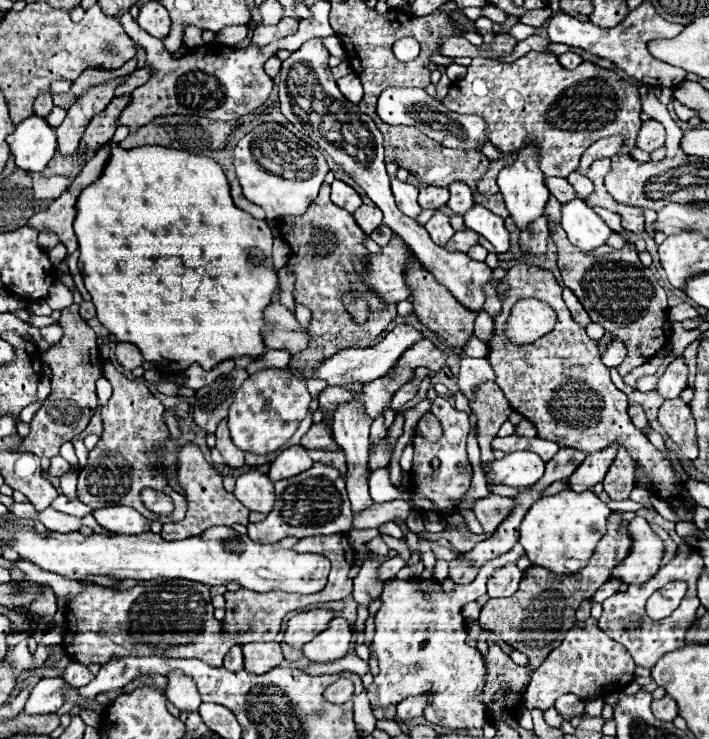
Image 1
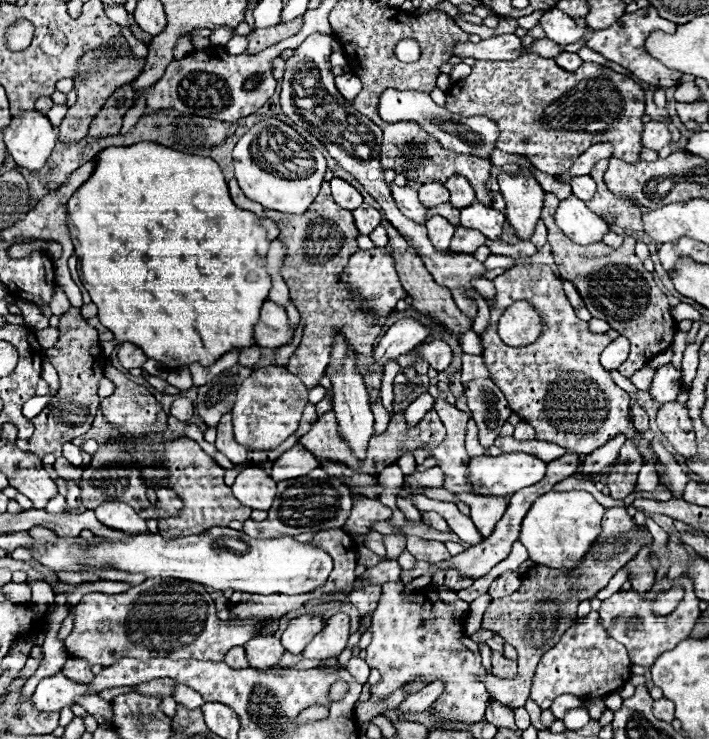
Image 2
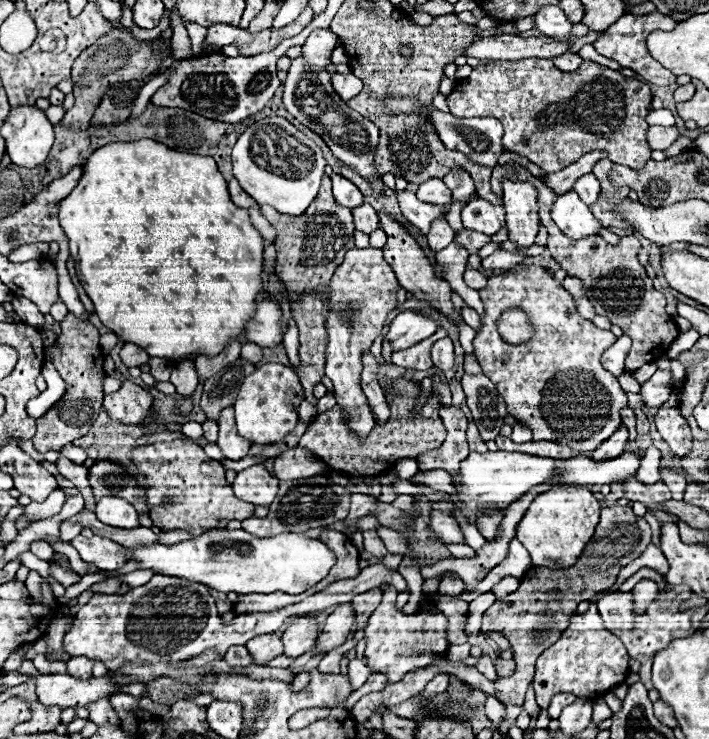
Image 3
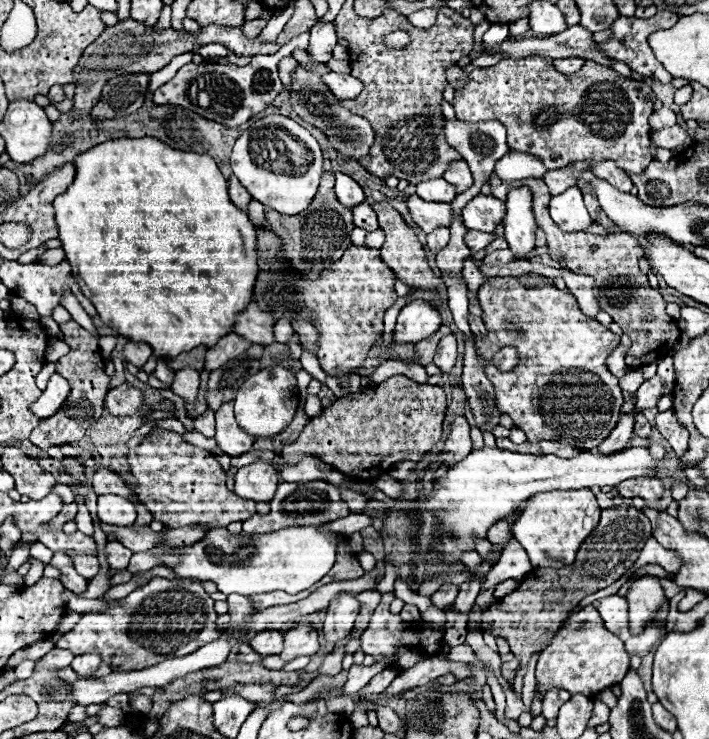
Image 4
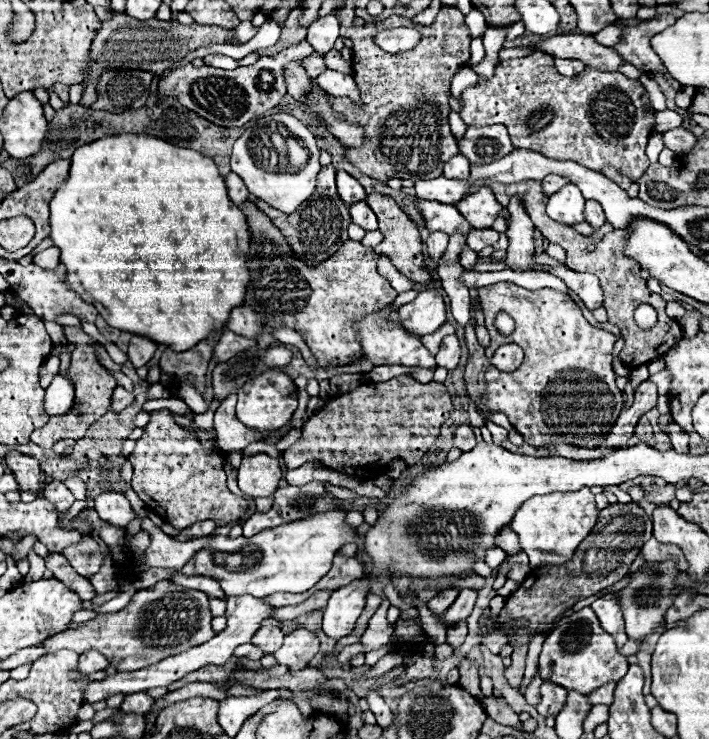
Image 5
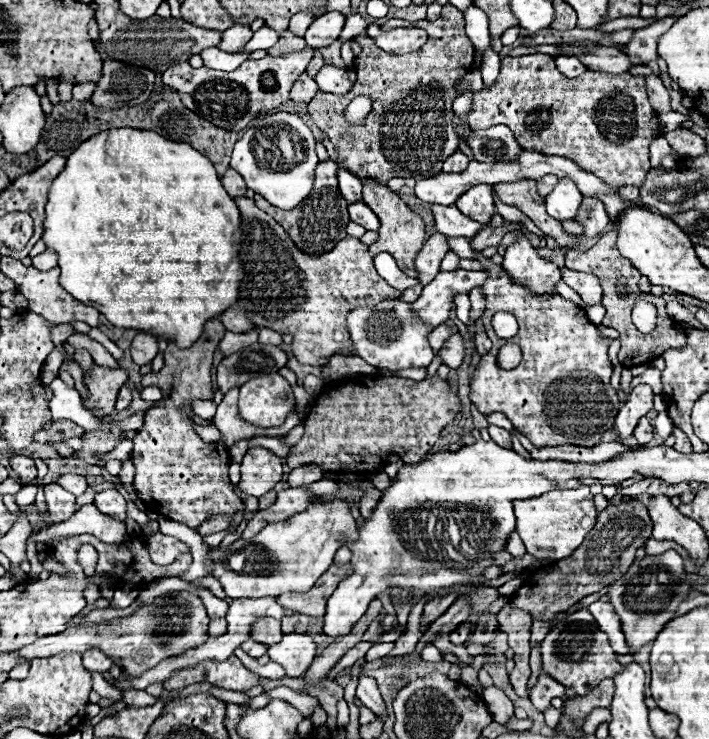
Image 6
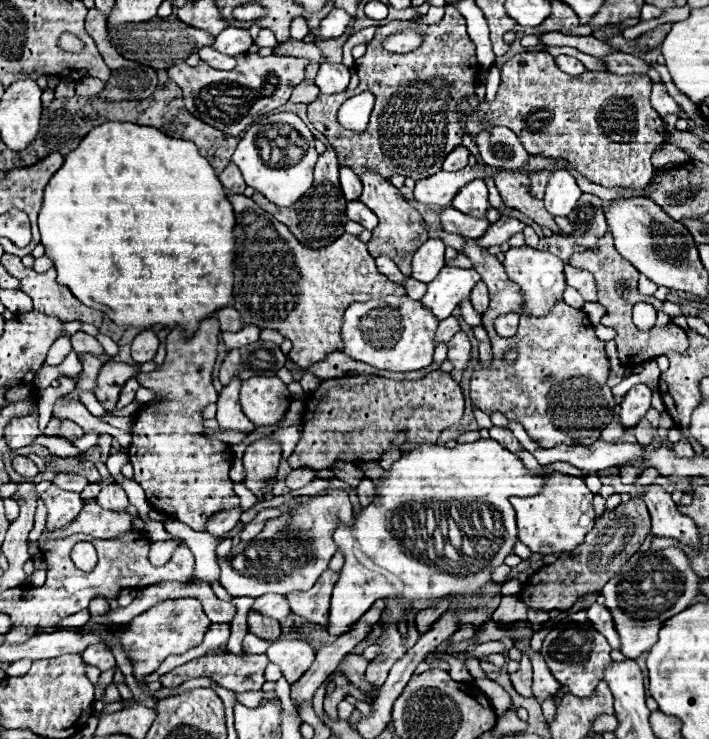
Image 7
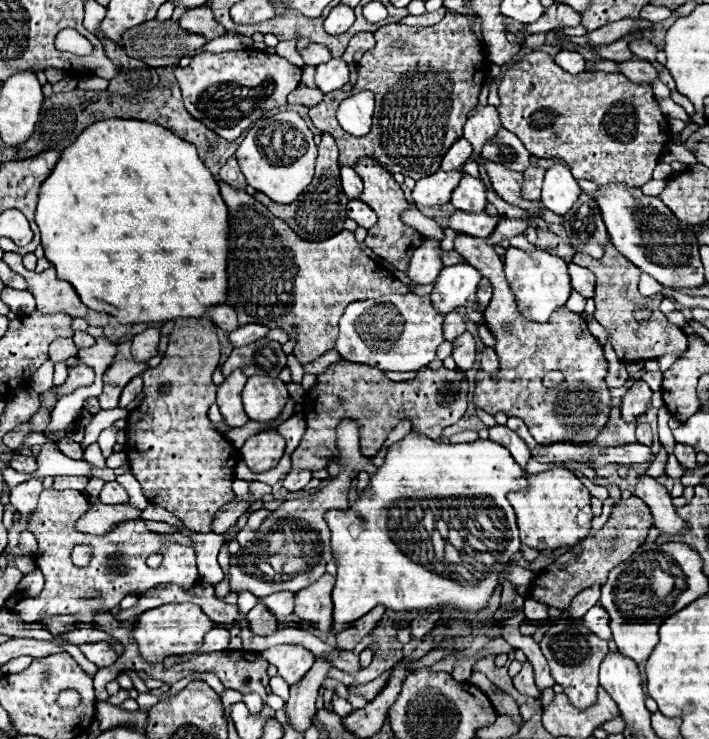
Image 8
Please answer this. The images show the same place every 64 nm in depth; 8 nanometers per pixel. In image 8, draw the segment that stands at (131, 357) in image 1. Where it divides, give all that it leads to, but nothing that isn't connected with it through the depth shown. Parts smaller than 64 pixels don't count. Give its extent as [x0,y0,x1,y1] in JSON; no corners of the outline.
[132,328,160,362]

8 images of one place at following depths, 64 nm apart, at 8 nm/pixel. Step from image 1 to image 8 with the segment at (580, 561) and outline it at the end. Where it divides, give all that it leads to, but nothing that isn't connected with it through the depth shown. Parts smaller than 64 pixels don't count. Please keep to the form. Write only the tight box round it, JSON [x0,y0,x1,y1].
[508,468,592,550]

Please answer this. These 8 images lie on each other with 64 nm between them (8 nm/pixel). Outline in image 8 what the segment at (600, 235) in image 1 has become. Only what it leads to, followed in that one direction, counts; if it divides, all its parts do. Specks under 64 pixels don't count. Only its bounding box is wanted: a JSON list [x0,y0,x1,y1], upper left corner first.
[540,164,582,214]

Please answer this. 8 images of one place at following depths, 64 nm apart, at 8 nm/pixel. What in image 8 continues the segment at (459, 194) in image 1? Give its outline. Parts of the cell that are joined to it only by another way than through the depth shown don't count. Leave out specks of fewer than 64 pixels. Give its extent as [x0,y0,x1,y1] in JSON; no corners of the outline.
[442,138,472,170]

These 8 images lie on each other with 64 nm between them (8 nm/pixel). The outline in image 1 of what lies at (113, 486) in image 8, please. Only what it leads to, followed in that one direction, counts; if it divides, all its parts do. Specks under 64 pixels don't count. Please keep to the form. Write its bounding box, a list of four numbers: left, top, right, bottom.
[94,506,150,534]

